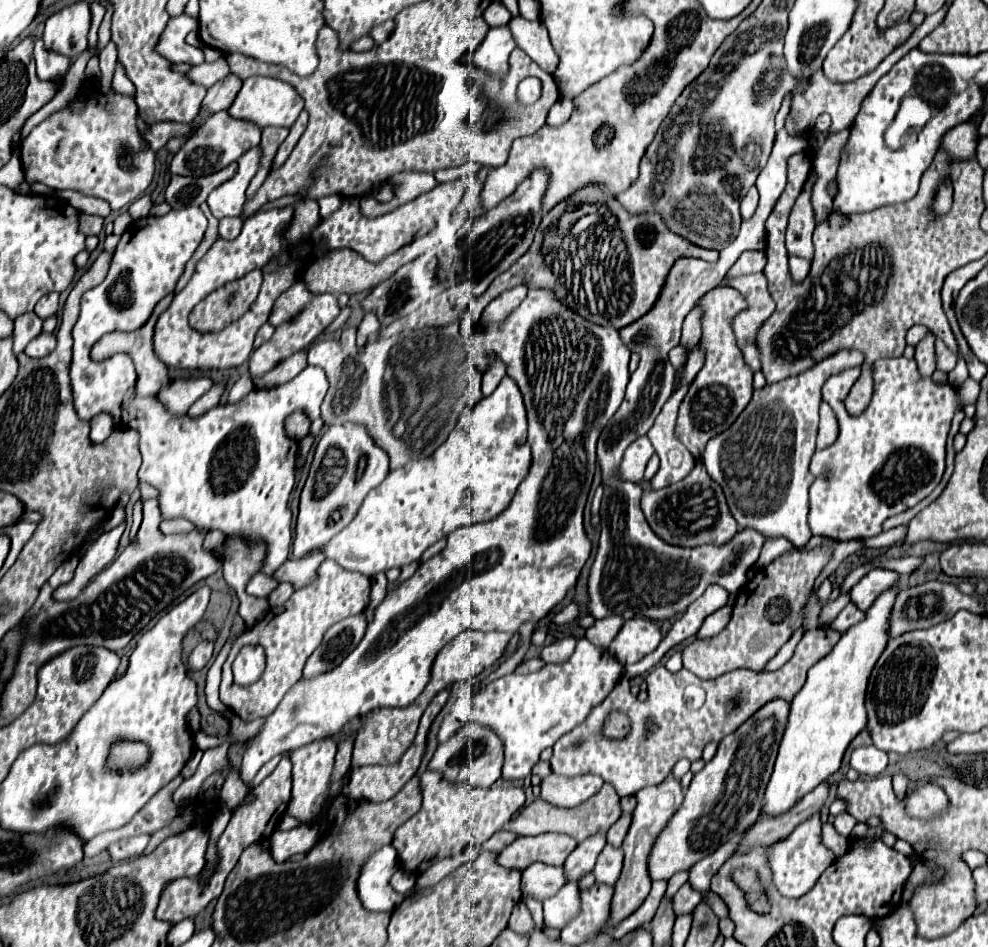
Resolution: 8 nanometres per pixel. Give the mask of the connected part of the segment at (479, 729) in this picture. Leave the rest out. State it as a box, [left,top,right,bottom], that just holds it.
[428,724,504,786]

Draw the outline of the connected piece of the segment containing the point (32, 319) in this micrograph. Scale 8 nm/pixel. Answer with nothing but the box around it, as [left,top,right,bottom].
[14,312,42,352]

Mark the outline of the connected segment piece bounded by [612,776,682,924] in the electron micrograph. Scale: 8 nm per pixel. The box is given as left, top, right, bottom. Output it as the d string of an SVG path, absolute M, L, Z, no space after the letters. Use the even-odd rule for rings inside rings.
M668 776L658 786L650 786L650 788L644 788L638 792L638 804L636 804L634 814L632 814L630 832L622 842L622 852L624 852L622 876L614 886L616 900L612 900L612 916L616 916L616 924L620 920L624 920L628 914L632 914L648 896L650 886L652 886L652 878L648 872L650 852L654 848L658 834L664 830L664 826L670 822L670 818L676 814L676 808L680 808L680 806L682 806L682 788L680 788L680 782L674 780L672 776Z

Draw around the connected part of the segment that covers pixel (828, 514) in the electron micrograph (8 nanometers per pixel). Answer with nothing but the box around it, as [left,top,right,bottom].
[808,356,958,542]

